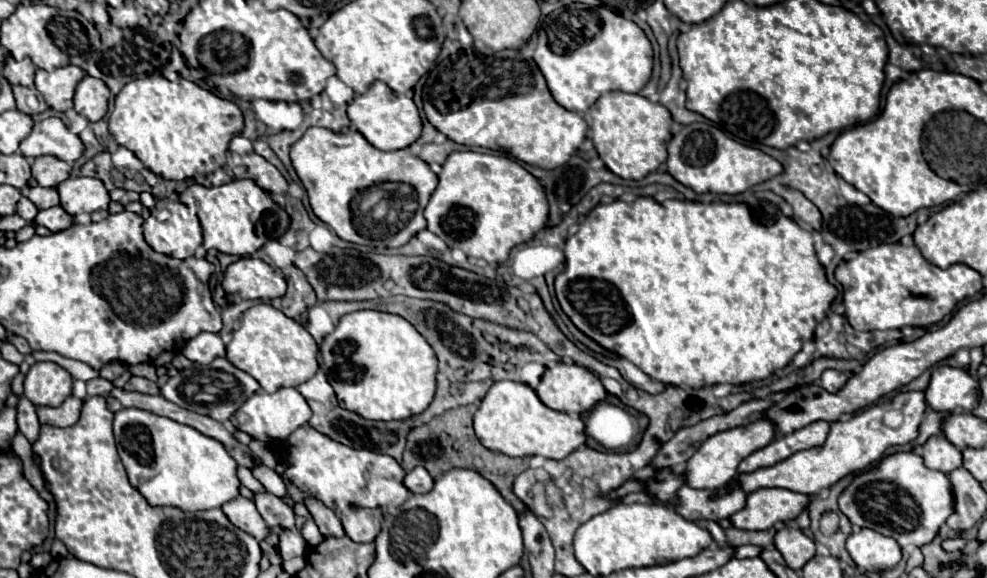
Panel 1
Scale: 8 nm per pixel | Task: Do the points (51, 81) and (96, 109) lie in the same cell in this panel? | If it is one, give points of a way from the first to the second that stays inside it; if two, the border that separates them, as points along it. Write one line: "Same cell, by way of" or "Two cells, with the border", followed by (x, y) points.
Two cells, with the border (73, 109), (73, 97), (76, 86), (80, 83), (80, 80), (82, 80), (82, 78), (84, 78), (86, 74)

